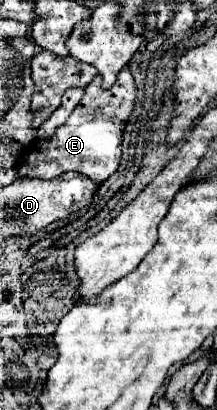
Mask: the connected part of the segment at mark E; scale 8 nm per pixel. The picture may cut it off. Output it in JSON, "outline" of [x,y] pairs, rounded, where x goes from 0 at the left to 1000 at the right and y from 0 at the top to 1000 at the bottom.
{"outline":[[[581,161],[571,176],[544,180],[544,195],[507,220],[470,215],[461,180],[387,215],[387,239],[332,268],[323,288],[249,322],[249,332],[212,346],[147,346],[101,366],[83,390],[83,429],[138,434],[258,434],[313,415],[369,420],[424,434],[442,449],[470,449],[562,390],[562,332],[590,302],[590,288],[627,254],[627,205]]]}

